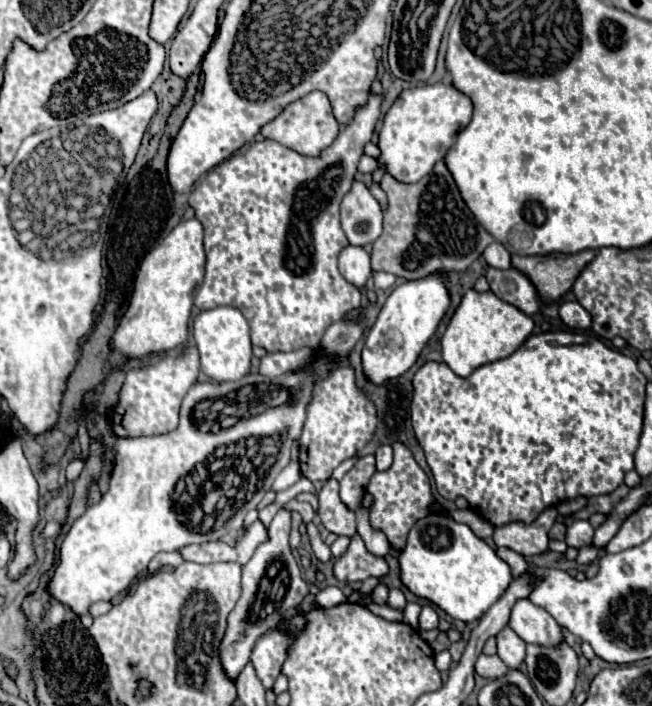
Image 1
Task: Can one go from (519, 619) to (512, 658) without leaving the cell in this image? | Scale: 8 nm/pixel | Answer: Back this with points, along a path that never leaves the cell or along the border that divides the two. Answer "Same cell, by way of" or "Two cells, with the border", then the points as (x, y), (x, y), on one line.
Two cells, with the border (508, 625), (512, 630), (514, 630), (516, 634), (518, 634), (520, 638), (522, 638), (524, 642), (527, 643)

